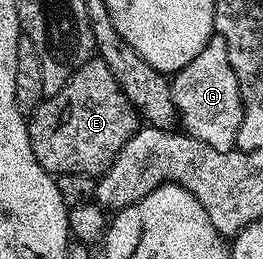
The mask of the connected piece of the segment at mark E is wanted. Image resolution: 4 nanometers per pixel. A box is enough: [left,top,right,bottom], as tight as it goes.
[27,58,142,178]

